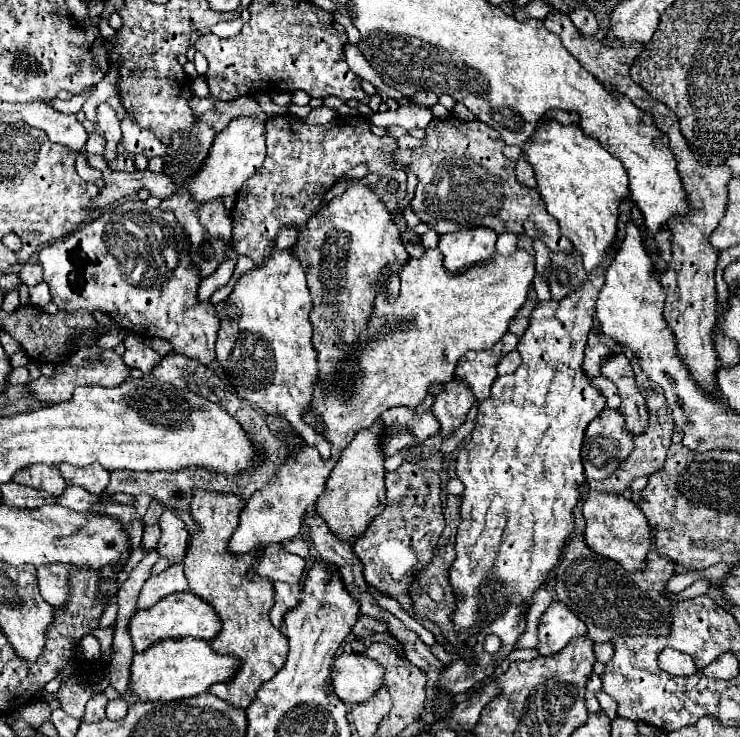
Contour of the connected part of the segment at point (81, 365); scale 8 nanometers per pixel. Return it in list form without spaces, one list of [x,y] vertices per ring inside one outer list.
[[[92,346],[92,348],[82,348],[76,350],[76,354],[68,356],[64,362],[60,362],[60,366],[56,366],[52,376],[40,376],[38,380],[32,380],[30,392],[44,402],[66,402],[72,398],[74,390],[78,386],[118,386],[120,382],[124,382],[130,376],[130,366],[126,366],[122,362],[122,358],[114,352],[114,350],[104,350],[100,346]]]

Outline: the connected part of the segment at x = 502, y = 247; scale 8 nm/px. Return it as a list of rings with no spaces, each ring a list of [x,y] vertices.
[[[502,232],[496,242],[496,252],[498,254],[512,254],[516,250],[516,244],[518,244],[518,238],[512,232]]]

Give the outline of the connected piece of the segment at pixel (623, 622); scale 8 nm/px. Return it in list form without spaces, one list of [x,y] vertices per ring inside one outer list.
[[[580,532],[570,540],[570,544],[566,546],[564,556],[556,568],[554,592],[556,592],[558,600],[564,602],[588,626],[588,638],[594,644],[608,642],[616,636],[642,636],[642,634],[664,636],[664,634],[668,634],[668,628],[670,628],[670,606],[672,604],[664,598],[662,592],[664,592],[664,584],[668,582],[668,578],[672,574],[674,574],[674,562],[664,556],[649,553],[644,570],[628,572],[618,562],[612,562],[610,558],[604,558],[604,556],[596,554],[594,550],[590,550],[584,542],[584,532]]]

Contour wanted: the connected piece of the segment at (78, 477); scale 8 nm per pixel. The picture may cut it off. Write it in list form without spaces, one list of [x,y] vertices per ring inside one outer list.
[[[60,464],[60,472],[62,472],[62,478],[66,480],[66,484],[78,484],[96,496],[102,496],[104,488],[110,480],[108,470],[104,470],[100,464],[92,464],[92,466],[84,466],[84,468]]]

